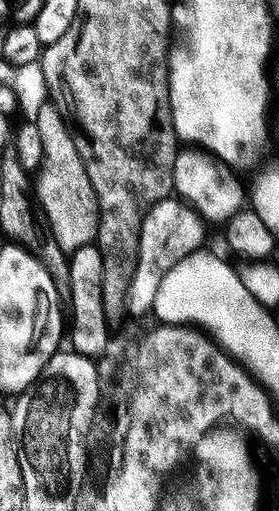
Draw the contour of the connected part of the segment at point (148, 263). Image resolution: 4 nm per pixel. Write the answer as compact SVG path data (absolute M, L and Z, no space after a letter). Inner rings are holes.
M170 198L164 201L160 209L161 217L157 217L157 214L150 214L145 218L145 227L139 238L139 258L125 299L125 306L130 317L132 315L148 317L153 311L155 294L159 294L159 282L163 282L167 270L171 270L171 266L175 266L180 260L187 258L202 247L201 242L205 238L202 219L192 214L190 209L187 211L184 208L187 209L180 201ZM173 215L182 216L185 221ZM144 280L145 284L141 284Z

